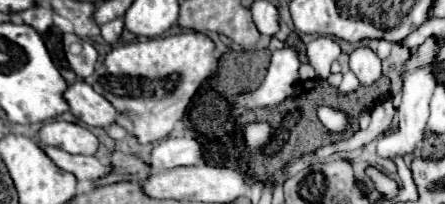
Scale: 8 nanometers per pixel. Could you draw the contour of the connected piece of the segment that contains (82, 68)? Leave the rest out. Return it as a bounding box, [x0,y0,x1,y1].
[63,33,97,79]

